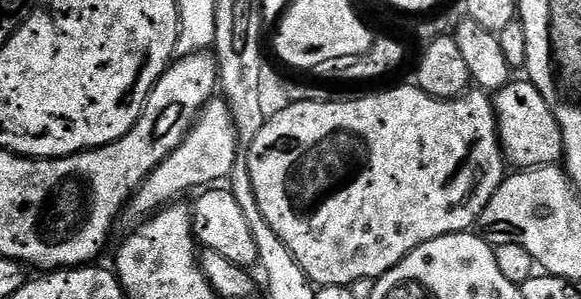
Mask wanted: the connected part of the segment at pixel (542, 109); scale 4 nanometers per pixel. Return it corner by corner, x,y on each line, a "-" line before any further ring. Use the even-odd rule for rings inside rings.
511,79
492,96
503,157
518,170
557,165
563,159
560,126
548,102
544,102
544,94
540,94
540,90
536,90
536,86
529,79
521,79

